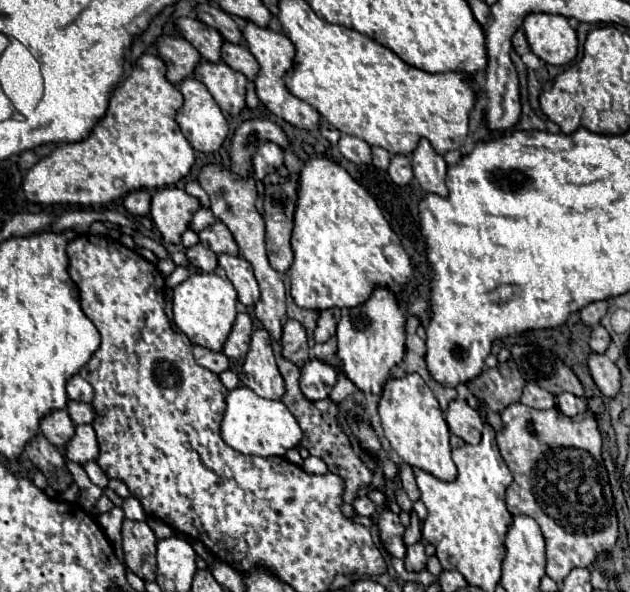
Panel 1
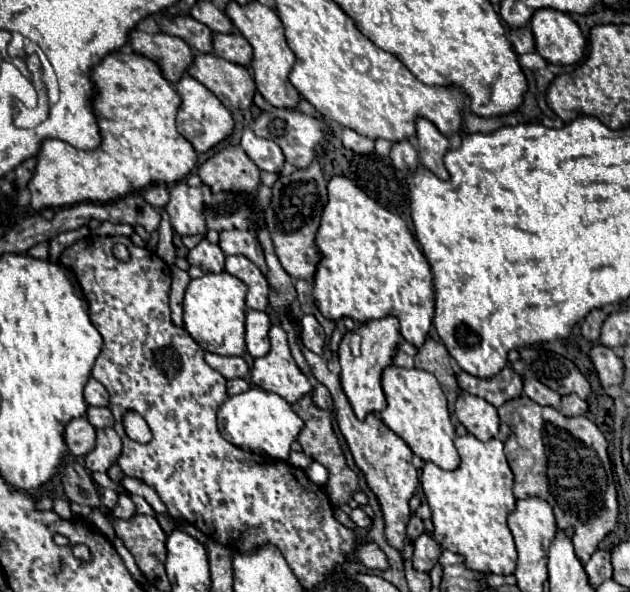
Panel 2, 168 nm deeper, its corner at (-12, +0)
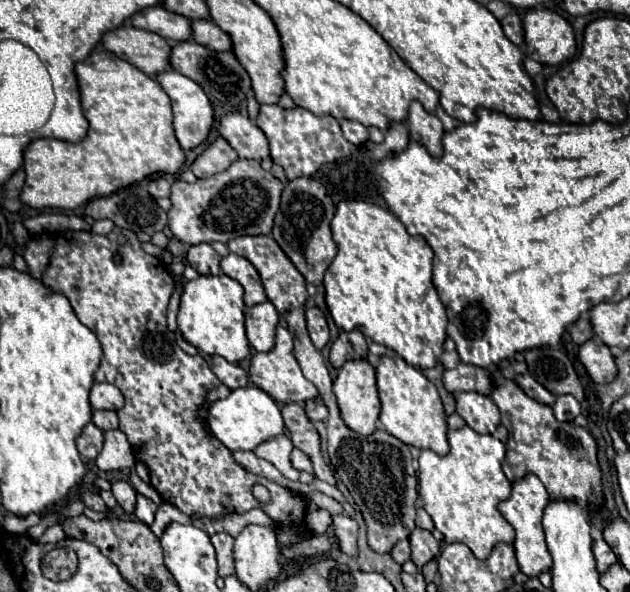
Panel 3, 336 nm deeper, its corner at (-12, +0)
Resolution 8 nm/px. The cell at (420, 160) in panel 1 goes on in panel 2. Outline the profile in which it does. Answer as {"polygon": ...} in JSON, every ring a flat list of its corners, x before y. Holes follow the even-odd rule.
{"polygon":[[424,117,416,119,416,149,424,167,428,167,440,179,448,179,448,171,444,169,444,153,450,149,448,137,442,135,436,125]]}

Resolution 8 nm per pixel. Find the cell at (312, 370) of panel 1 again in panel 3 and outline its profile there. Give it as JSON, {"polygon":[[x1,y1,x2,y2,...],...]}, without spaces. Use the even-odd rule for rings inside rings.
{"polygon":[[322,397,308,399,308,401,304,403,304,407,306,407,306,413,308,413,308,417,310,417,312,421,316,421,316,419,318,419,318,421,326,421,326,419,328,419,328,409,326,409]]}

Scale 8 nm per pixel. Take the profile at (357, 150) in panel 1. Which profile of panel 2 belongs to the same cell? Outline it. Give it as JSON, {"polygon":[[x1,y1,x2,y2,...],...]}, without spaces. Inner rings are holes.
{"polygon":[[342,129,342,135,340,135,340,141,346,149,352,149,354,153,372,153,374,151,374,141,356,133,354,129]]}

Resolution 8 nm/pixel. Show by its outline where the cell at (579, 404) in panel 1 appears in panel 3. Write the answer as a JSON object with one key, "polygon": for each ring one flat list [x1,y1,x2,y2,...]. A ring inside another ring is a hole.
{"polygon":[[572,395,556,397,556,403,552,409,558,421,574,421,580,415,580,403]]}

